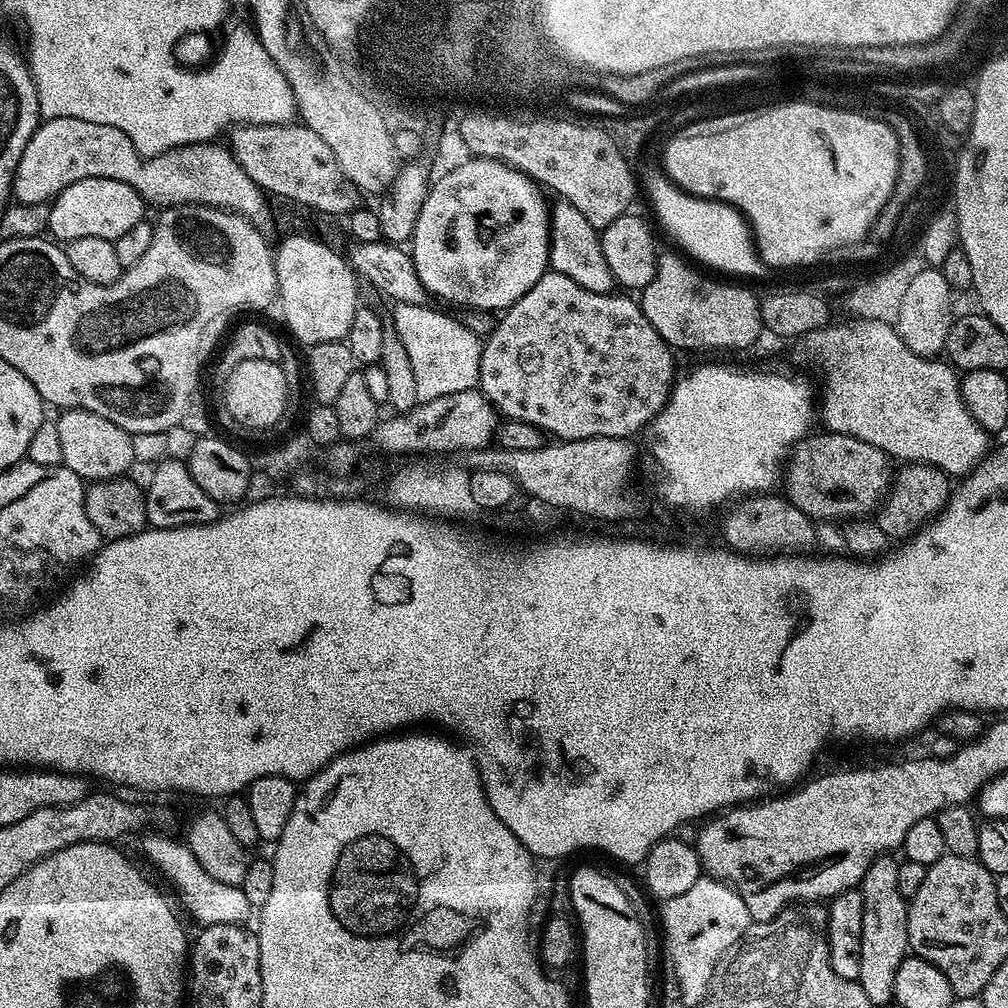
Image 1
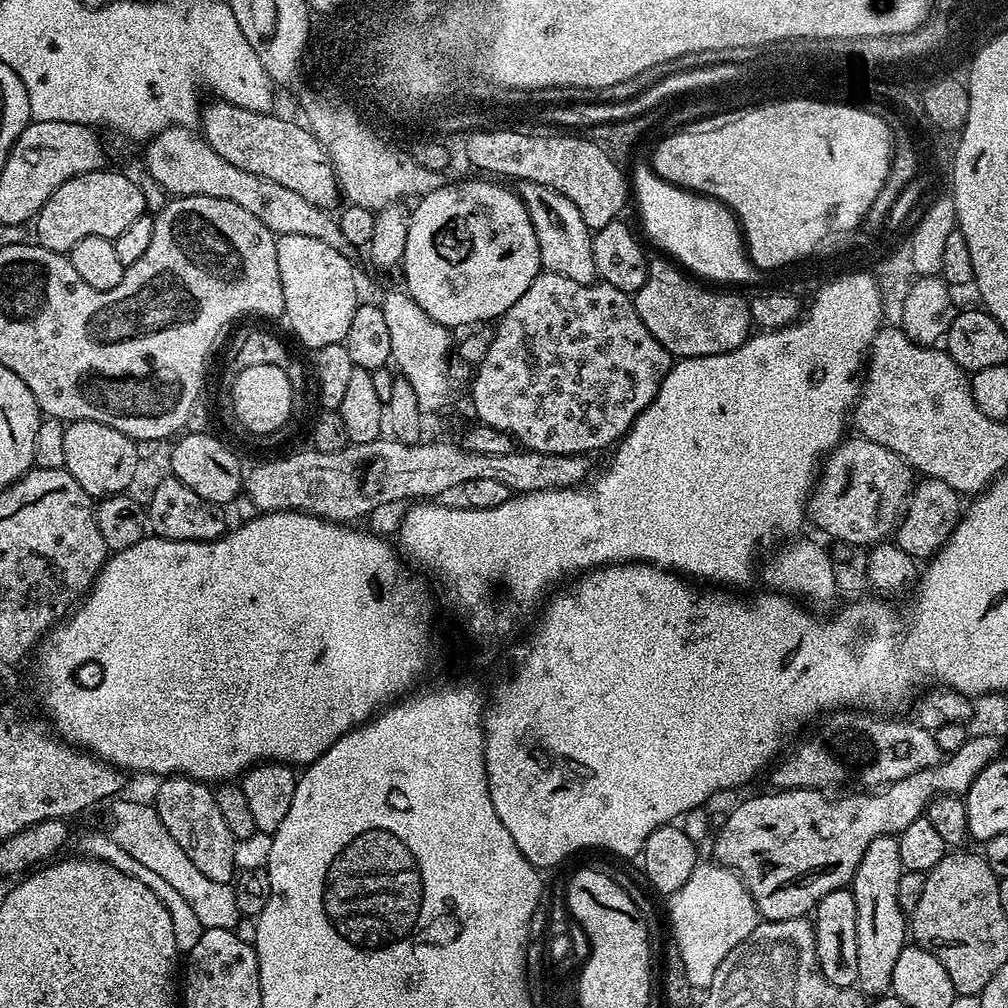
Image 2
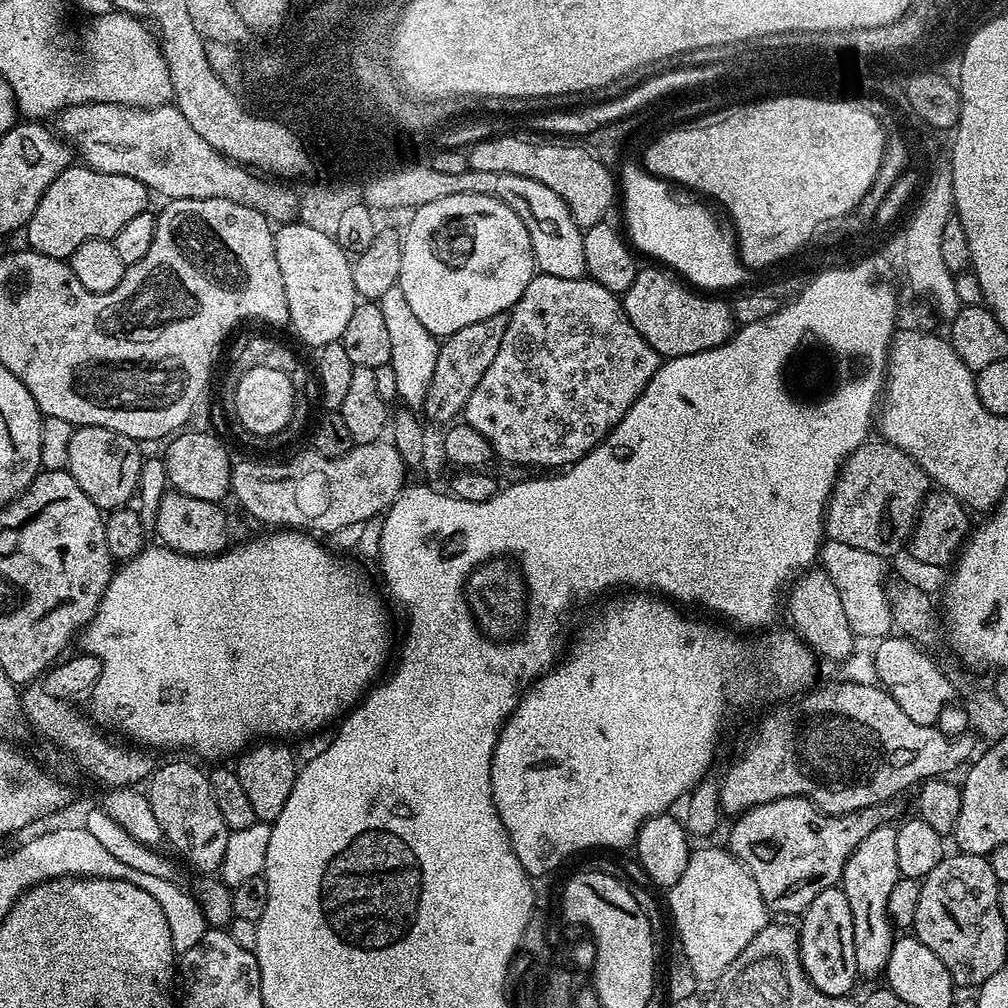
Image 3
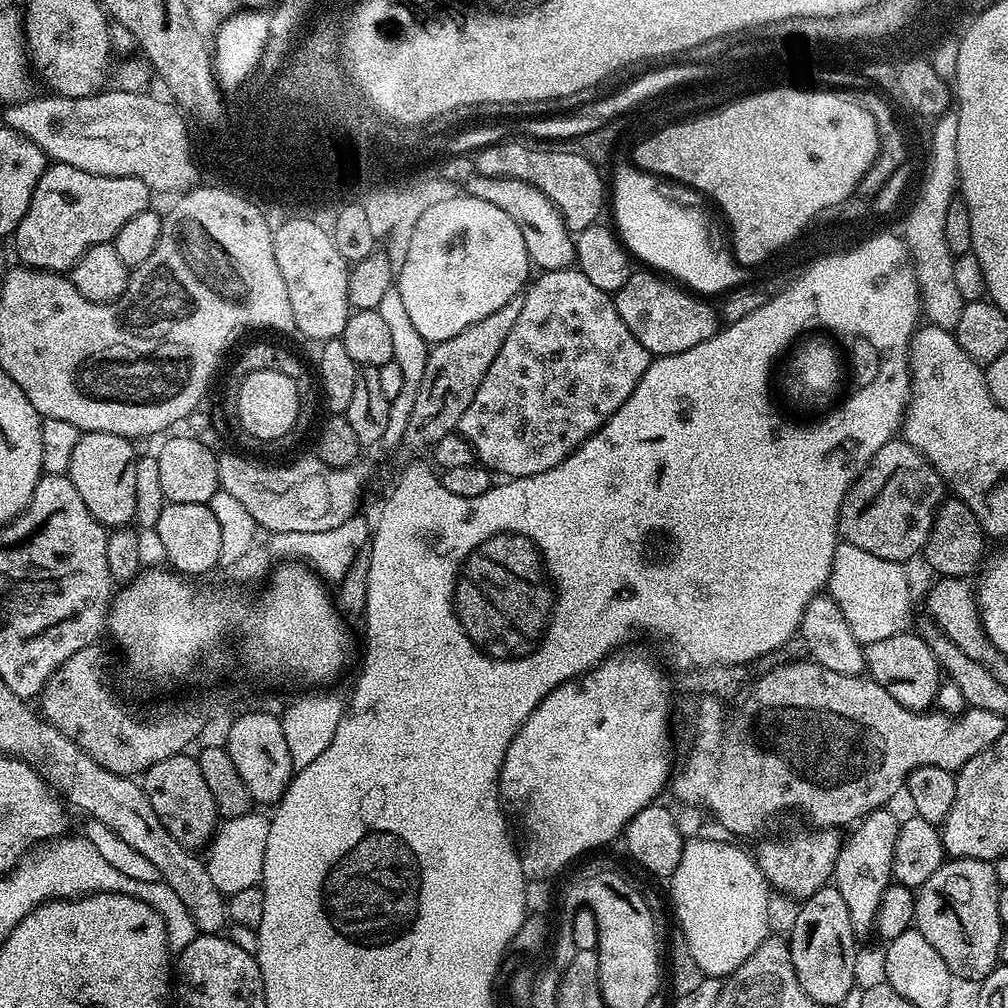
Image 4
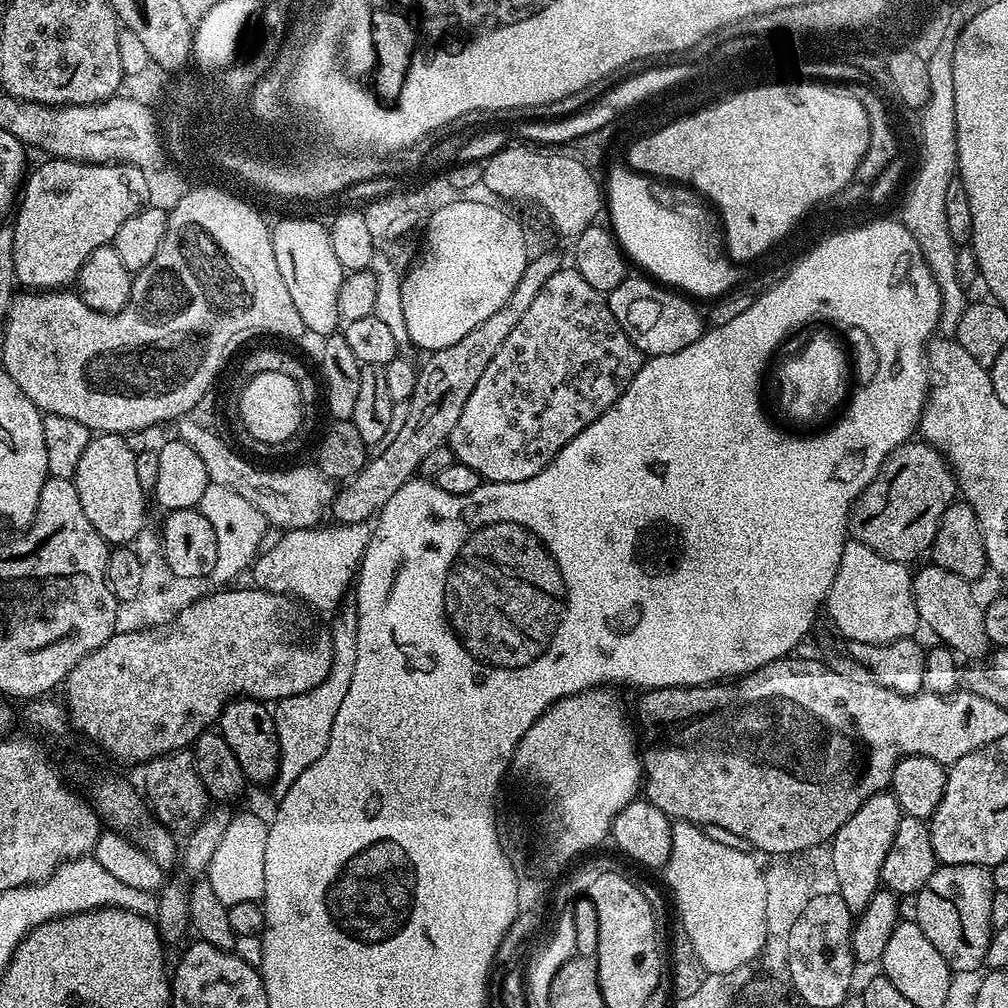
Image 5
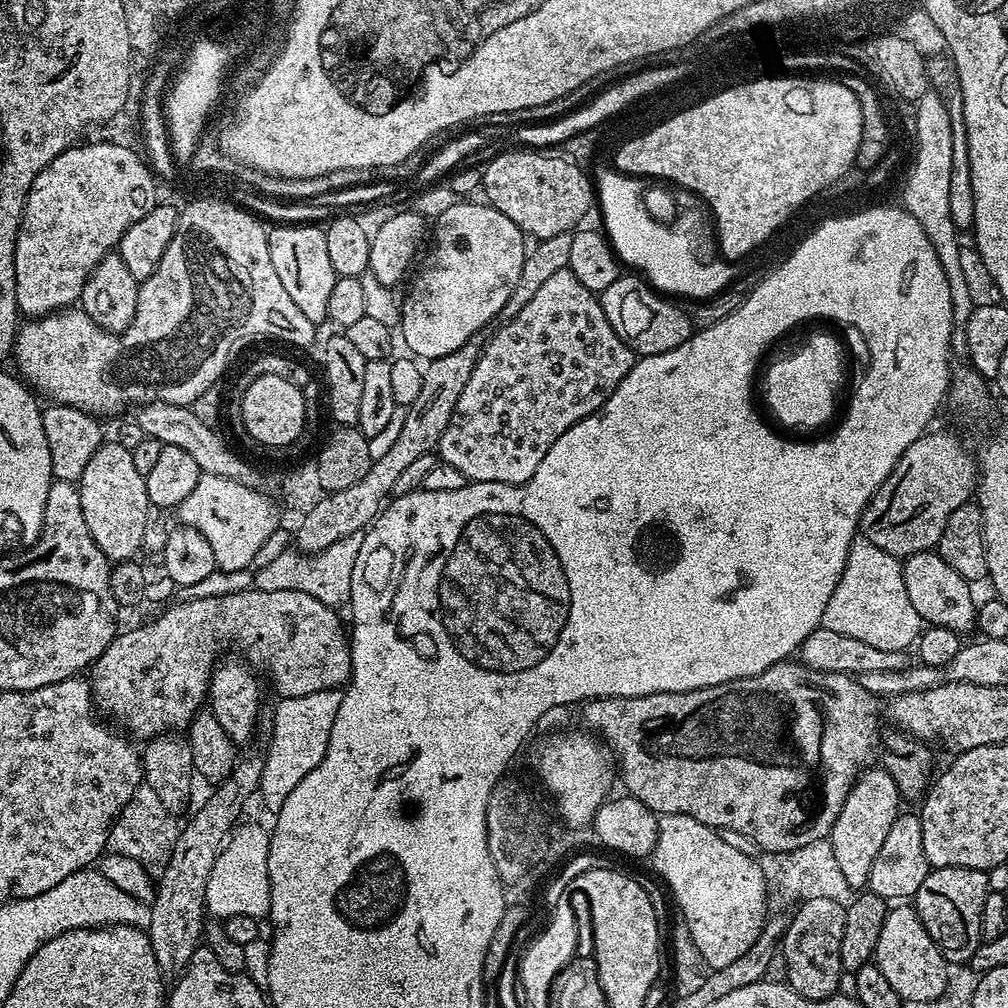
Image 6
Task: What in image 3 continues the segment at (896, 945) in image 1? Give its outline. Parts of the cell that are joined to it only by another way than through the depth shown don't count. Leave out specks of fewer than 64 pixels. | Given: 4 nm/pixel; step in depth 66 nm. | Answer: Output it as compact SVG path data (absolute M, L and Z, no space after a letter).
M891 823L880 824L850 854L838 887L850 901L850 914L854 918L854 962L857 977L876 976L888 967L894 939L894 925L888 913L890 890L901 878L898 870L896 828Z

